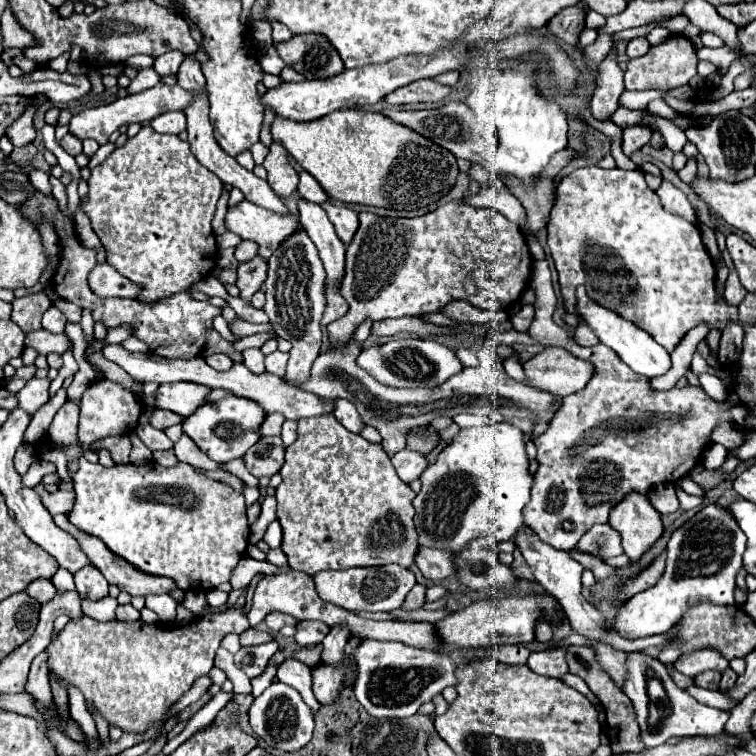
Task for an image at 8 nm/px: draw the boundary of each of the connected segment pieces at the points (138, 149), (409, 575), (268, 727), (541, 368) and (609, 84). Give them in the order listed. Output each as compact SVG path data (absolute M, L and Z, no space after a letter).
M147 125L97 165L87 183L89 199L83 201L83 211L89 215L93 231L105 247L107 261L129 281L143 285L137 295L141 303L155 303L173 297L175 293L189 291L191 285L209 277L217 267L217 241L211 229L211 219L223 183L219 183L219 179L195 159L189 141L179 135L161 135Z
M381 565L381 567L361 567L361 569L345 569L345 571L321 571L313 577L317 585L317 593L323 601L339 605L351 613L361 611L393 611L399 609L405 601L405 595L413 589L415 573L401 565Z
M273 683L269 685L259 697L255 697L253 705L249 707L249 725L257 737L261 737L269 747L275 747L279 751L299 751L311 741L313 735L313 713L301 699L301 695L285 685L285 683Z
M545 349L525 365L527 385L557 397L571 395L591 379L591 363L569 355L563 349Z
M615 47L601 61L599 75L597 75L595 83L597 83L597 87L595 87L595 93L591 97L591 111L593 111L595 119L605 121L617 111L617 107L619 107L617 99L625 91L623 71L617 63L617 49Z

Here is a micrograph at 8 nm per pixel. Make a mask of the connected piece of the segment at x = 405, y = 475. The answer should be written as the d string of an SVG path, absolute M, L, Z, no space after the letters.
M401 449L393 459L391 459L397 475L405 481L405 483L411 483L415 479L421 477L421 473L427 469L427 459L425 455L419 455L417 451L407 451L407 449Z

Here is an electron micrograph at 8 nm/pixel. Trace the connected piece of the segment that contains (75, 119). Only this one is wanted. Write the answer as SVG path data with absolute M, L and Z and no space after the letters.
M157 83L155 87L135 93L135 95L127 95L123 99L115 99L109 105L99 105L99 107L89 107L83 109L81 113L71 117L71 133L77 139L95 139L99 145L107 143L109 135L113 131L117 131L123 125L131 125L131 123L143 123L143 121L151 121L157 115L165 113L165 111L183 111L183 107L187 107L187 103L191 101L191 93L183 91L179 85L165 85L165 83Z

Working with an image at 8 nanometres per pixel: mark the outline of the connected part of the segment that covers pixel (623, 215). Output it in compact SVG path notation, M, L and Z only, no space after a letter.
M589 163L563 177L559 181L557 201L547 225L547 245L559 273L567 313L575 313L575 291L579 285L585 285L591 301L615 311L619 317L647 331L659 345L665 345L667 353L673 353L683 335L701 323L719 331L723 331L729 323L743 325L737 307L727 305L725 297L717 295L715 265L701 241L699 227L665 211L657 193L647 187L643 171L639 169L601 169L597 163Z

